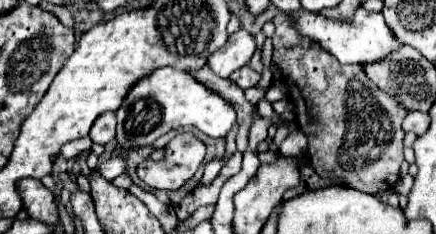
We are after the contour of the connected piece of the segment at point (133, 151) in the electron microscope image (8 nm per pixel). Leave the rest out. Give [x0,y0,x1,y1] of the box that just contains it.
[124,146,154,188]

